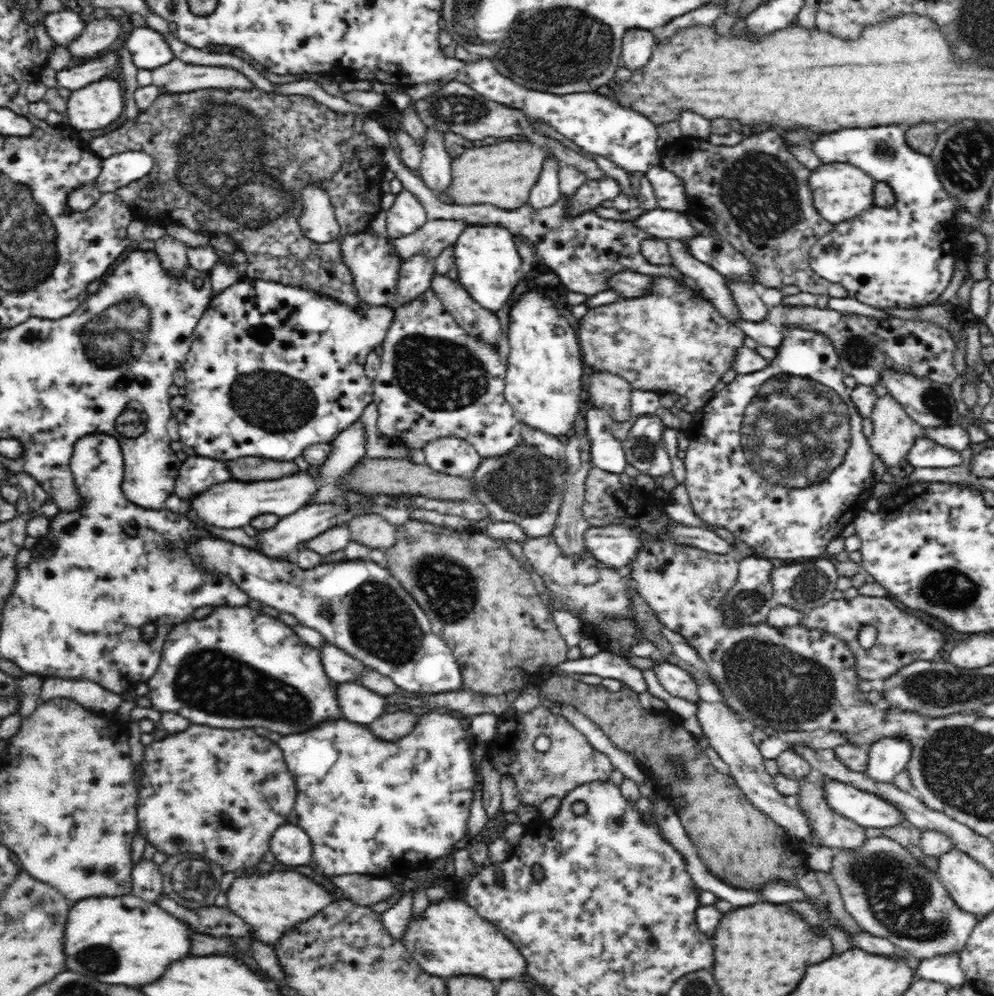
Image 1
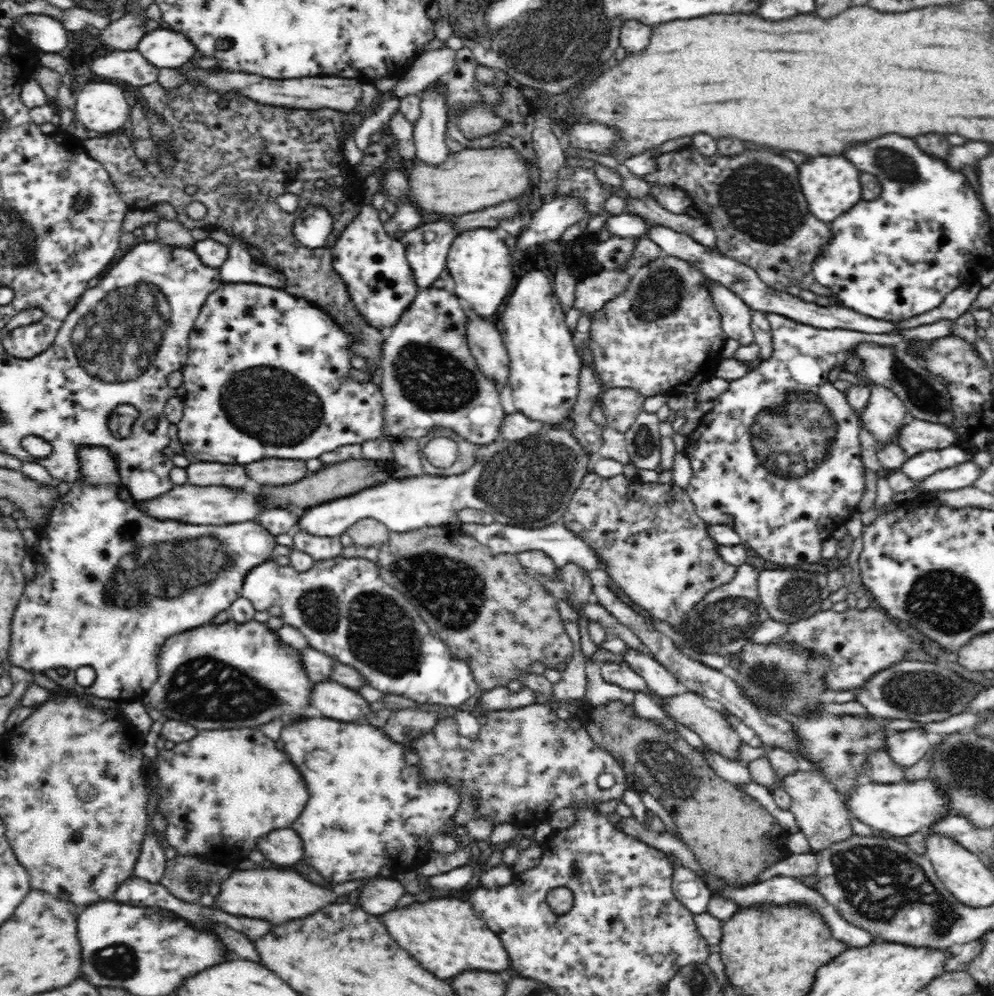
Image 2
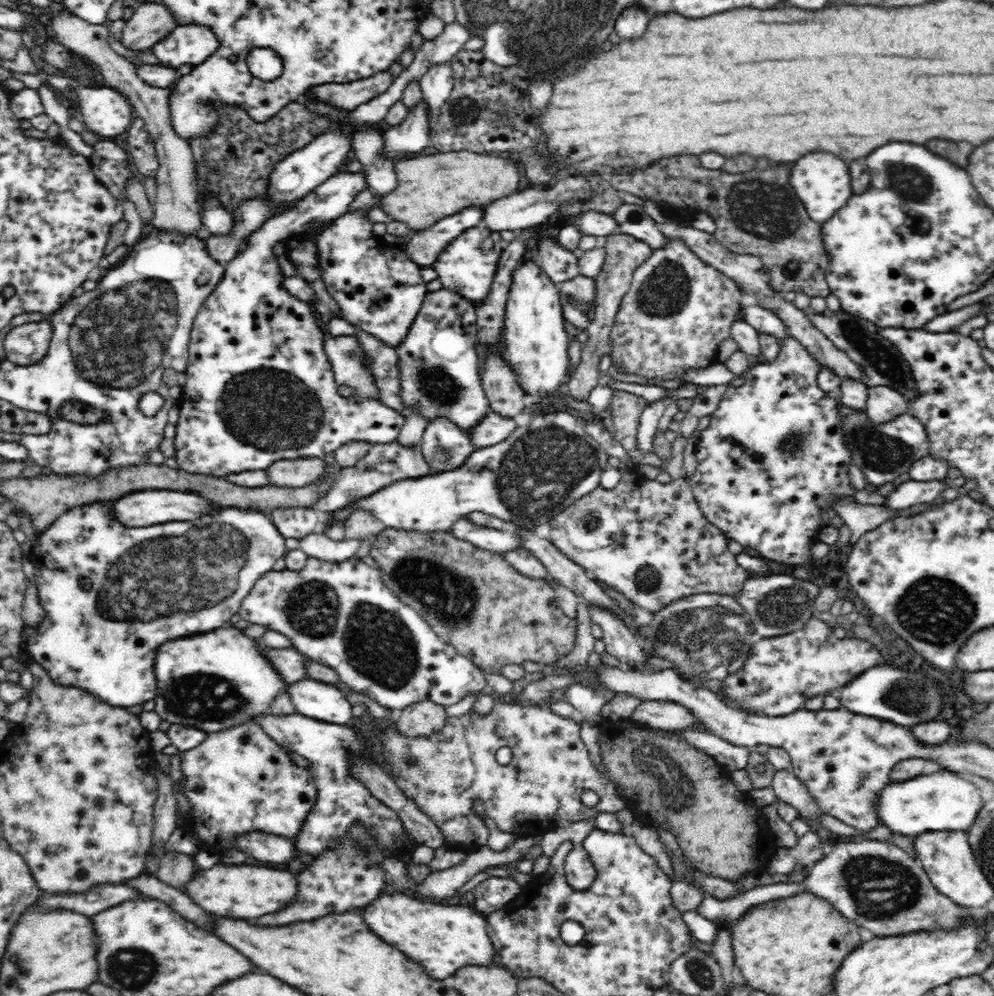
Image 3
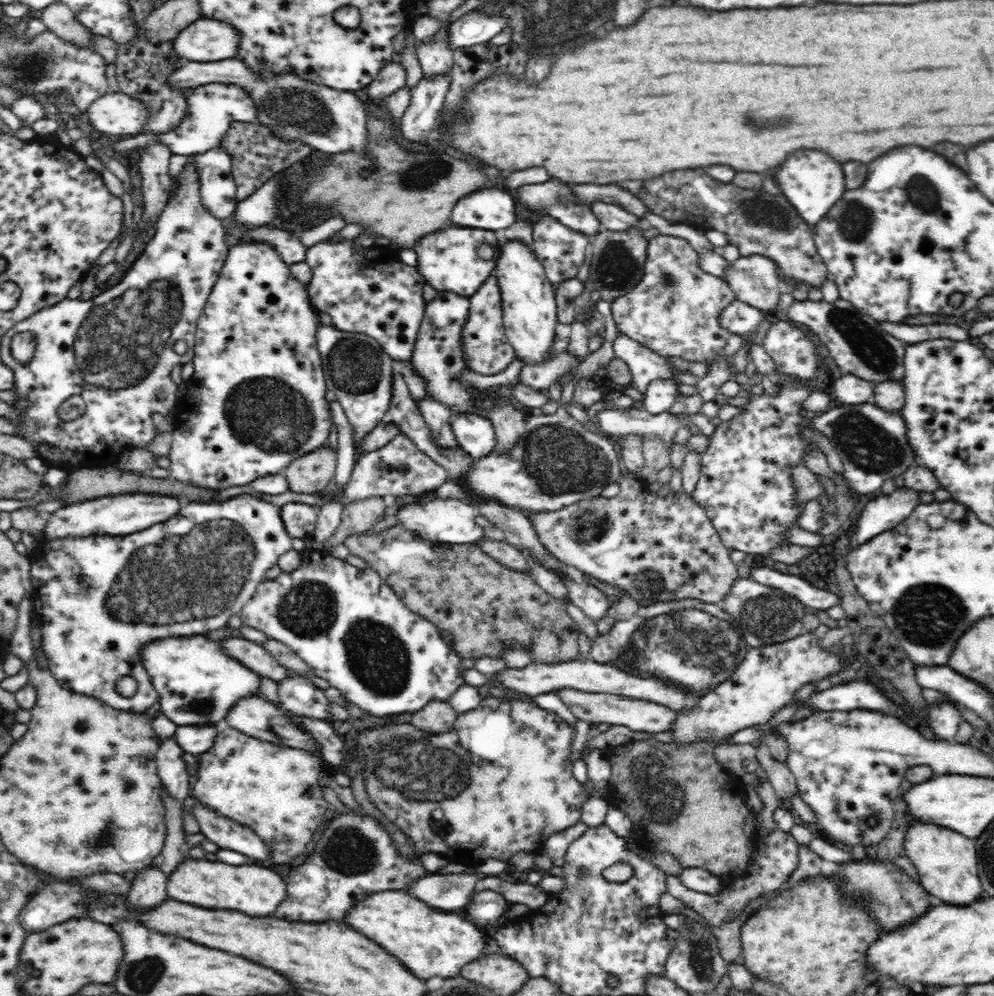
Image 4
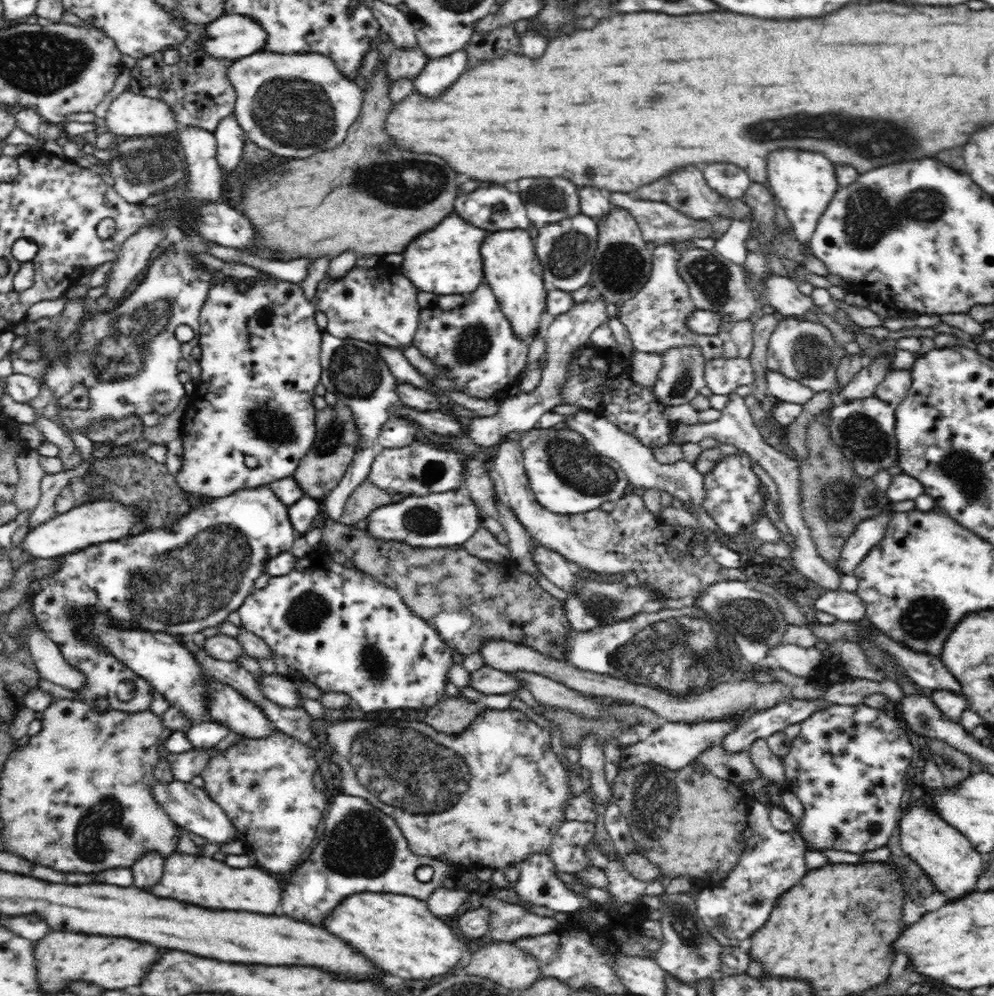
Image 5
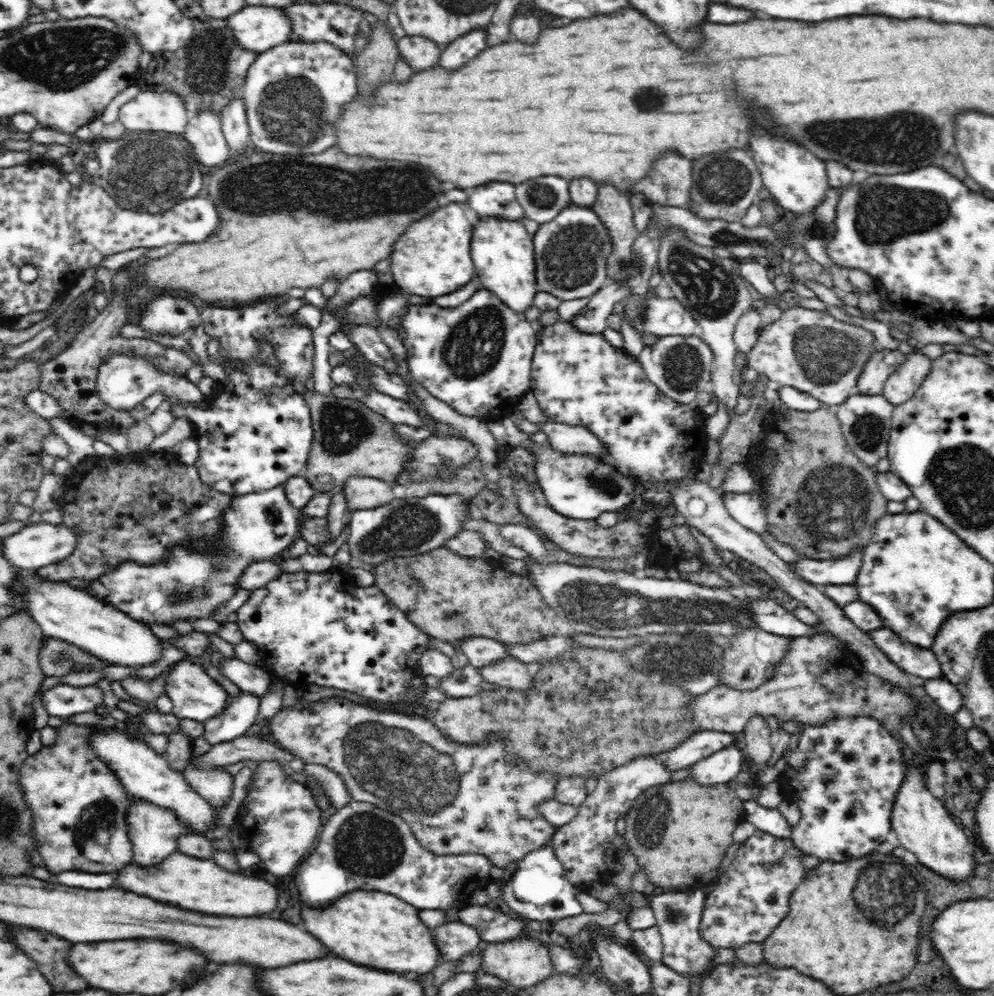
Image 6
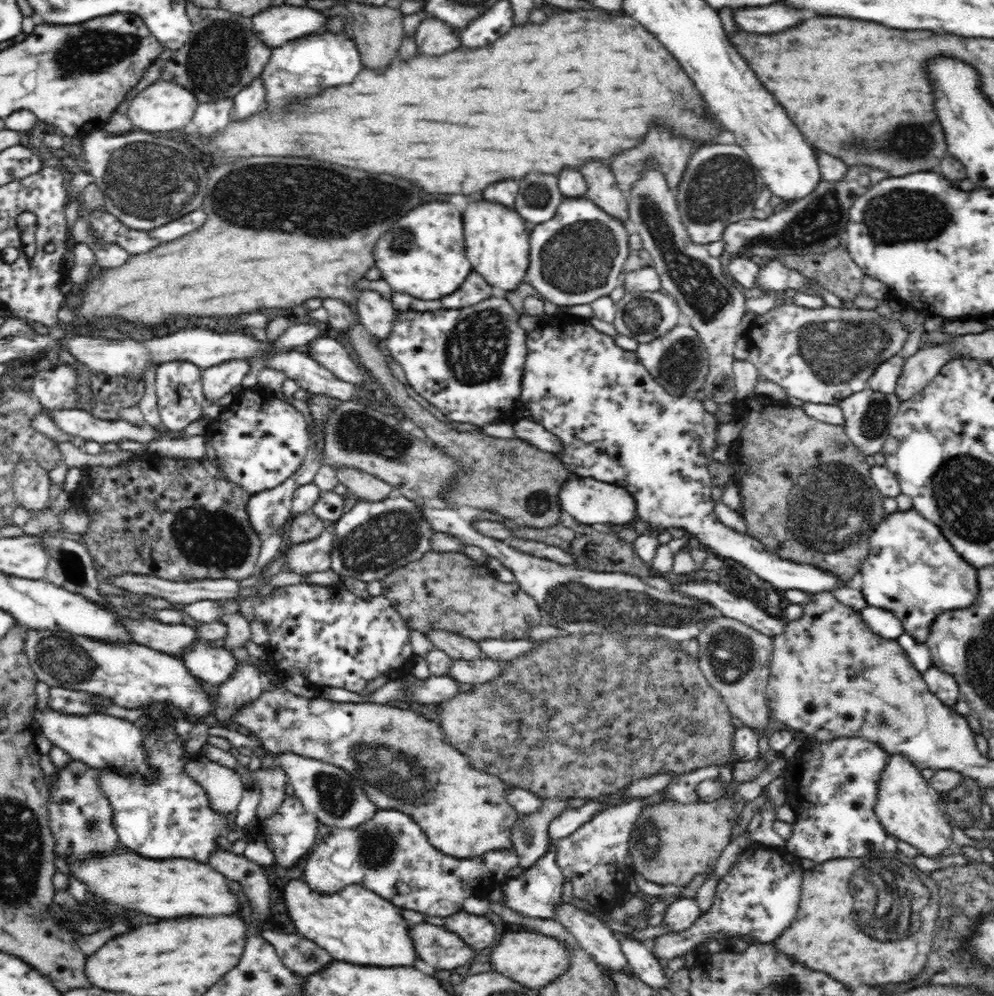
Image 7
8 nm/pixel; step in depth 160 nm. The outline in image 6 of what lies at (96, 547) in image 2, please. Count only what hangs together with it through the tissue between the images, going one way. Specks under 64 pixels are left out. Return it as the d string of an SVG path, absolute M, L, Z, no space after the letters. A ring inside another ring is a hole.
M284 484L234 496L228 510L224 510L223 549L215 555L177 546L164 564L141 566L126 562L120 568L114 568L110 574L94 579L88 593L145 625L208 618L214 608L222 606L236 592L236 582L248 564L252 566L260 560L274 560L274 556L280 557L280 552L297 540L302 519L302 512L288 501Z

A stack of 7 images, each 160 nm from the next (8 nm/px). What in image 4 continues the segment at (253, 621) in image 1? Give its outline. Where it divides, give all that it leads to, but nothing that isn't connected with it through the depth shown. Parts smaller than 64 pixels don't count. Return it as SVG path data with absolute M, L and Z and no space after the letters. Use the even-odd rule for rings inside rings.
M204 636L167 637L164 642L156 642L156 646L148 646L144 650L142 668L159 694L160 711L178 726L214 725L228 715L228 710L244 696L256 696L260 690L260 680L248 666L244 666L236 658L222 654L220 644L216 640L206 640Z

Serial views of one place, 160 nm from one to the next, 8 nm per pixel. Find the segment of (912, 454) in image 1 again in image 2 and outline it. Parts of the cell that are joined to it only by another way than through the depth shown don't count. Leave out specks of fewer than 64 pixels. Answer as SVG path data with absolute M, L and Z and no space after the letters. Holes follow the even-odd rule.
M958 446L944 448L942 450L927 450L909 458L901 470L908 478L920 481L939 470L956 466L973 457L973 452L966 451Z

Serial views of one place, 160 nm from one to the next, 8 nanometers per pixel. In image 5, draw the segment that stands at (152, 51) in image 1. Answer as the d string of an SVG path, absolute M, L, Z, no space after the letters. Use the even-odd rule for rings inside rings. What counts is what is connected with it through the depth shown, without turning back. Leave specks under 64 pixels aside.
M224 12L220 18L214 22L207 23L204 32L204 50L210 57L218 59L228 59L234 61L248 57L265 50L268 33L260 23L246 17L244 14L228 14Z

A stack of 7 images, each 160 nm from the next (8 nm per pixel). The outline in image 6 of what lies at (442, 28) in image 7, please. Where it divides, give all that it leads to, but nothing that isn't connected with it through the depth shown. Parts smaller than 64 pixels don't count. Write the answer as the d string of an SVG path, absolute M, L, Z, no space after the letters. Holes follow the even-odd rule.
M406 36L398 40L400 59L403 59L414 70L424 70L439 64L444 47L422 36Z

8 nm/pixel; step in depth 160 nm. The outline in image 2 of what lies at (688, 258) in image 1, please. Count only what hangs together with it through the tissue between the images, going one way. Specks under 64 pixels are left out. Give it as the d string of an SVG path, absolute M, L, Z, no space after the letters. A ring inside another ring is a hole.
M716 281L709 282L709 294L721 314L721 325L728 338L742 346L755 342L751 327L753 310L748 307L734 291Z

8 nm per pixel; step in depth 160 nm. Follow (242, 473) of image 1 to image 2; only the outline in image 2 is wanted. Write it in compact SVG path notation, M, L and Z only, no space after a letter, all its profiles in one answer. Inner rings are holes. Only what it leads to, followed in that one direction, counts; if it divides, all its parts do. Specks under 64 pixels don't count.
M267 458L261 461L248 463L244 466L248 476L258 484L268 486L282 486L294 484L308 476L306 461L290 461L277 458Z

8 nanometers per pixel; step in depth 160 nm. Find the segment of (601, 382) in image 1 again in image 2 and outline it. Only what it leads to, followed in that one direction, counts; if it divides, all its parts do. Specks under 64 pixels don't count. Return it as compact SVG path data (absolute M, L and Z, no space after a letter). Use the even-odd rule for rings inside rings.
M609 387L599 396L608 426L622 432L631 427L636 416L644 408L645 397L637 390L624 387Z

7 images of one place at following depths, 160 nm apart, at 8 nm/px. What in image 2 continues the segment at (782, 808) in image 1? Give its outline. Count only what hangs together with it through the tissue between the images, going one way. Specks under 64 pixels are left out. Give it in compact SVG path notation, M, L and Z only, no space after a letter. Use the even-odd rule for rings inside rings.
M692 691L674 696L659 696L656 694L655 696L660 699L660 703L658 705L660 705L660 708L662 708L662 711L664 711L666 715L672 717L672 720L675 722L688 727L690 730L692 730L692 732L696 732L696 734L702 738L704 744L708 745L709 749L714 752L718 752L718 754L721 754L724 756L724 758L729 758L730 760L736 760L736 758L739 758L739 754L736 754L736 750L739 749L740 742L743 740L743 738L738 735L732 725L726 721L723 712L716 710L714 706L708 704L708 702L706 702L702 696Z

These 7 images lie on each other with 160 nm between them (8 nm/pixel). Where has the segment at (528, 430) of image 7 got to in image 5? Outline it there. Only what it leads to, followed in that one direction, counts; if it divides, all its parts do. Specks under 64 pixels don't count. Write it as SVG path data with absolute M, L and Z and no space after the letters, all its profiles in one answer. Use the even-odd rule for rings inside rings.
M579 410L573 415L566 416L562 422L565 423L564 429L582 435L600 455L616 461L625 472L630 485L636 488L656 488L656 490L666 492L682 501L684 508L691 513L705 514L710 517L705 506L703 475L695 466L683 459L670 464L659 463L654 458L650 447L642 445L634 435L626 434L618 426L608 422L606 418L590 411Z

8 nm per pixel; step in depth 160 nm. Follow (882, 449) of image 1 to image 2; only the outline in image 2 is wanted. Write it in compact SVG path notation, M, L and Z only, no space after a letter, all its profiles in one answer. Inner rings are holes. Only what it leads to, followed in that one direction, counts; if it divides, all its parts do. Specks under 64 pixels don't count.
M862 370L852 373L870 389L868 404L858 413L863 427L877 442L892 442L910 417L907 407L893 390L872 382Z

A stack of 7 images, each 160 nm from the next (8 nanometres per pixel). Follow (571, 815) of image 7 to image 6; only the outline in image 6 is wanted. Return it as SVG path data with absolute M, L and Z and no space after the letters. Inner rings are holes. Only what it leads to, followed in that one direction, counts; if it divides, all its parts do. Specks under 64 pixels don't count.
M556 831L552 832L552 838L546 844L540 846L540 849L532 850L518 861L516 868L511 870L512 875L506 884L504 884L504 881L500 883L500 899L505 906L508 906L514 914L518 914L523 920L554 922L582 913L582 906L574 897L576 888L566 878L564 867L554 852L553 836Z

